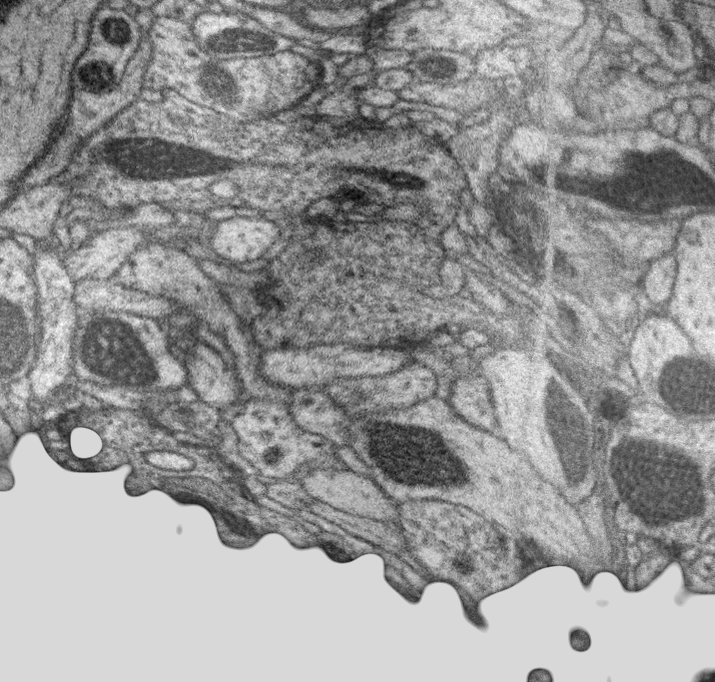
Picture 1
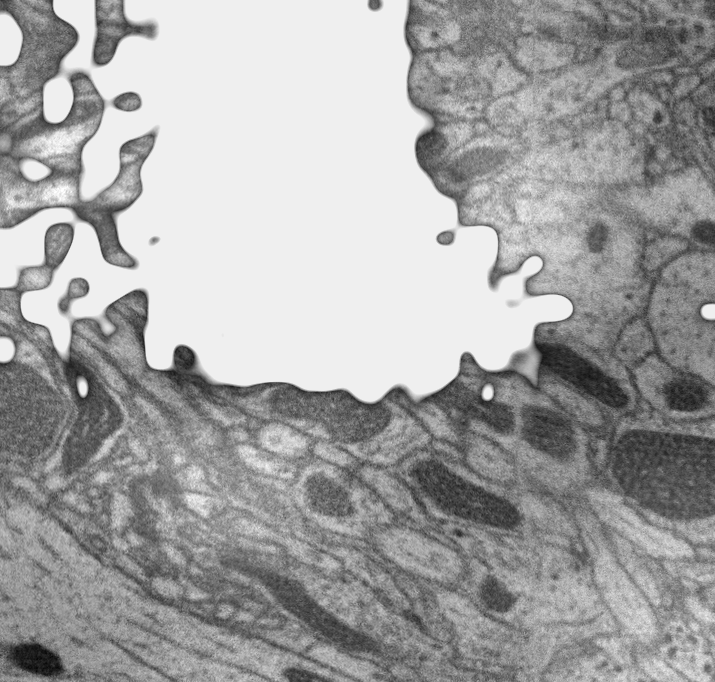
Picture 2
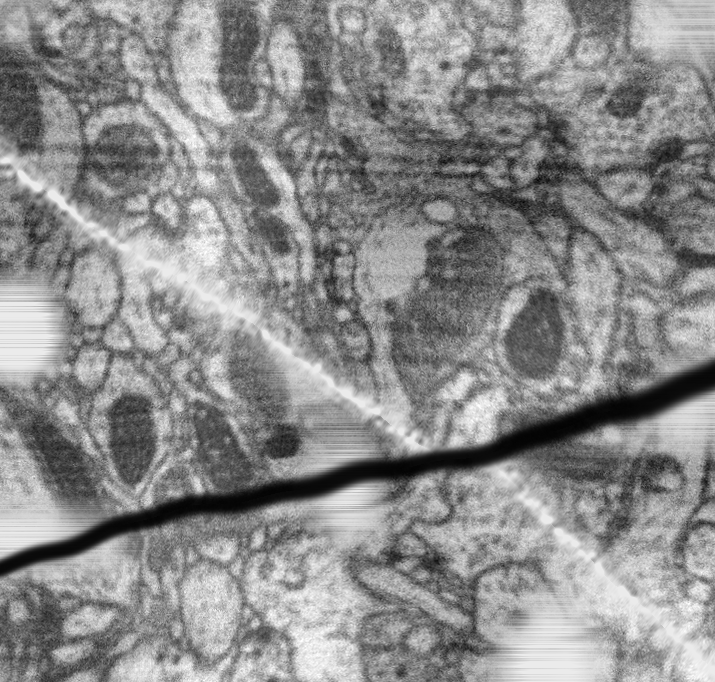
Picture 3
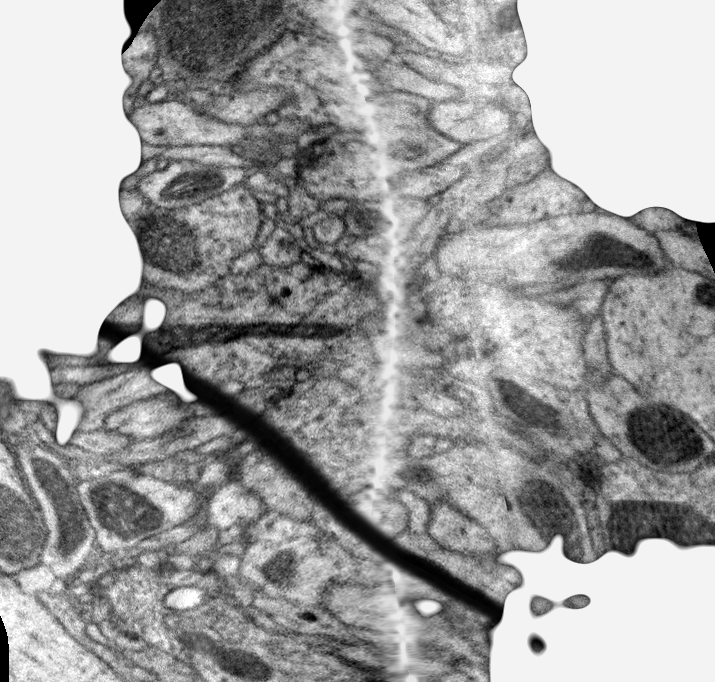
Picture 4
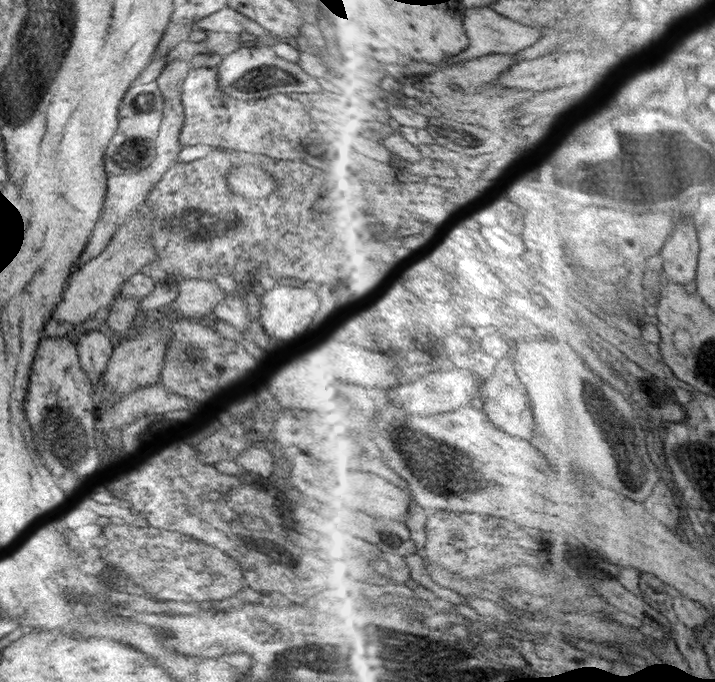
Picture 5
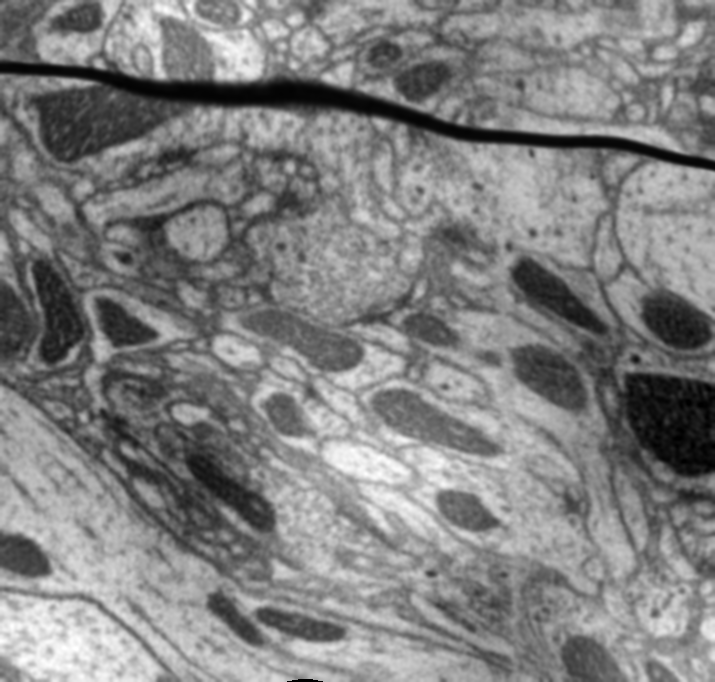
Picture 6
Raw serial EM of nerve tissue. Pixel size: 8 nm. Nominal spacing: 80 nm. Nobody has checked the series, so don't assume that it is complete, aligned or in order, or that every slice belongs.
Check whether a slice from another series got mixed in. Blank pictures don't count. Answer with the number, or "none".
3

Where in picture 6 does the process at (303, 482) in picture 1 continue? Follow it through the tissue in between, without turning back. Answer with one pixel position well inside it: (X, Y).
(361, 462)

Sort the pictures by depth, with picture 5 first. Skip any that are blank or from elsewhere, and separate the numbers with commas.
5, 1, 4, 6, 2

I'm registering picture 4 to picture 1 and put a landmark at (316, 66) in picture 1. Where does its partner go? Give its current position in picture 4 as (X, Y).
(260, 203)

